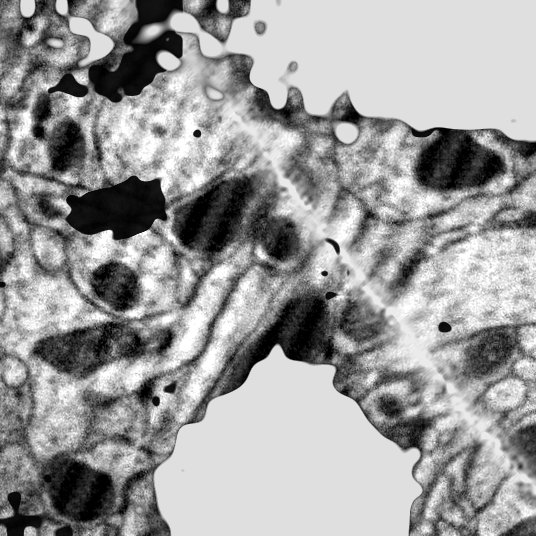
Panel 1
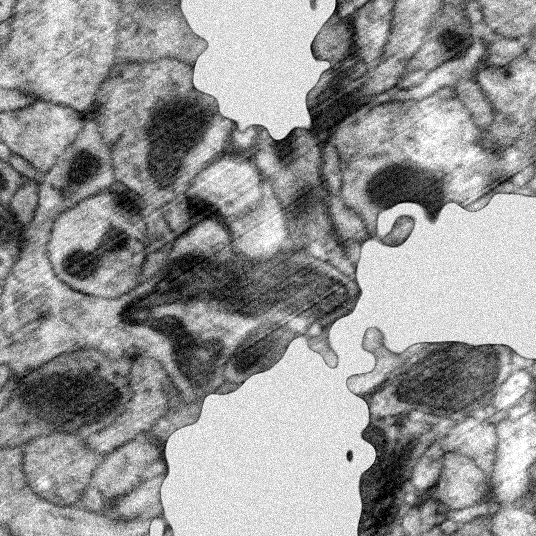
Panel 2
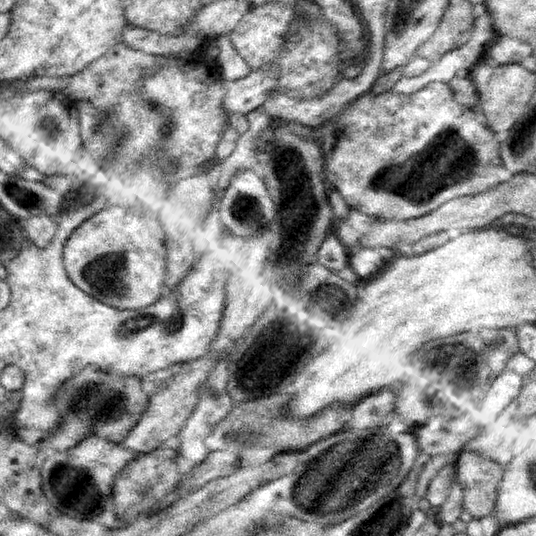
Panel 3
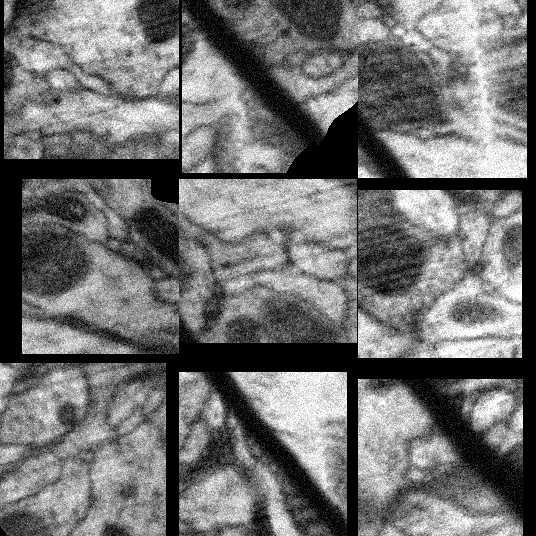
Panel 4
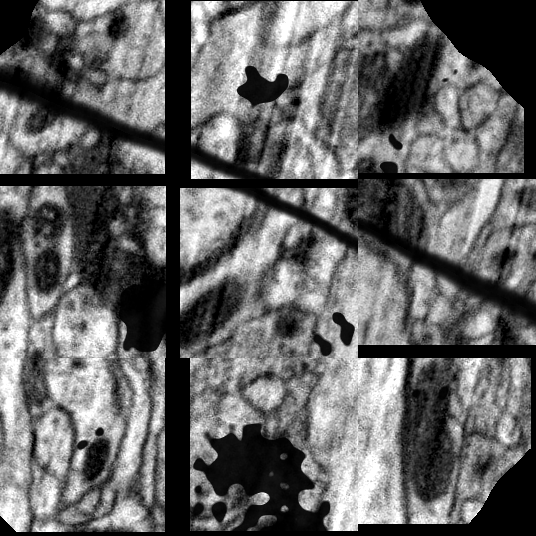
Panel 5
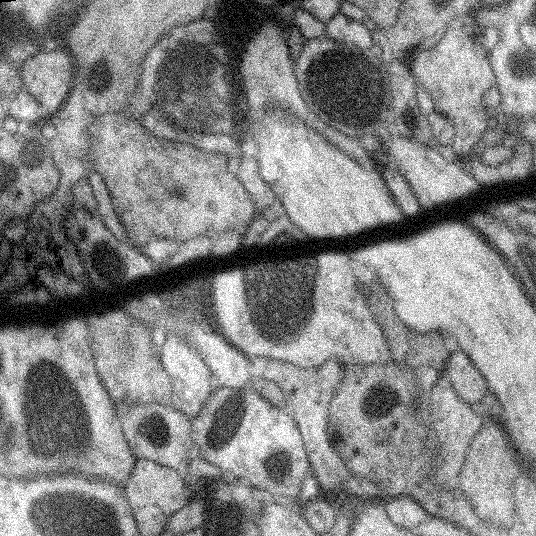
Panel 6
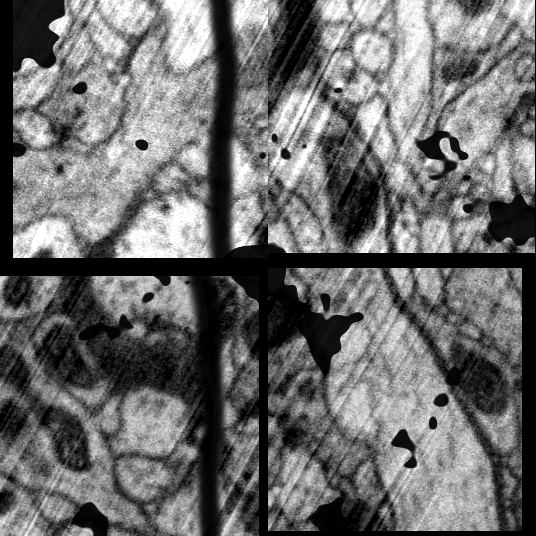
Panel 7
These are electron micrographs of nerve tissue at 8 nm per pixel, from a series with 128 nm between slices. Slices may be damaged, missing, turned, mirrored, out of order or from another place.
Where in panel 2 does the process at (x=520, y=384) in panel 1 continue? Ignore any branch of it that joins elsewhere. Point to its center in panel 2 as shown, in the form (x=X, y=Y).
(x=514, y=391)

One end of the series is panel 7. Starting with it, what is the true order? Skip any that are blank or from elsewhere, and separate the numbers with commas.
7, 5, 6, 4, 2, 3, 1

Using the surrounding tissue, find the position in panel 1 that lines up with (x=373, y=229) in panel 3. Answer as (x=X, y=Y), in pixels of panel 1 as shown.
(x=376, y=227)

